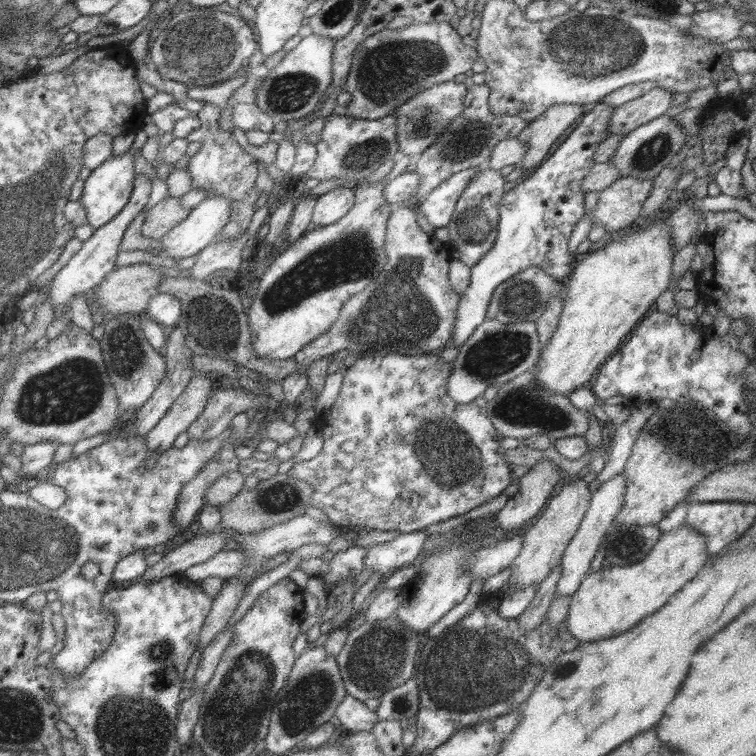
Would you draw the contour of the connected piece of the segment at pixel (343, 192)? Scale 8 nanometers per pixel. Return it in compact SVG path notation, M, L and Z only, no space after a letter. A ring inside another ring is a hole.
M353 186L337 187L321 194L311 211L312 226L327 226L339 220L354 204Z

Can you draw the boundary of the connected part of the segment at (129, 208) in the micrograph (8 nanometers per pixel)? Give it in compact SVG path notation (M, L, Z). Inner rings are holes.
M135 174L131 195L121 210L107 223L96 228L87 240L83 241L81 248L72 256L62 268L54 274L53 283L49 287L49 304L57 314L67 310L68 303L77 295L88 294L106 274L115 269L115 259L119 243L127 225L141 212L147 204L151 184L143 174Z

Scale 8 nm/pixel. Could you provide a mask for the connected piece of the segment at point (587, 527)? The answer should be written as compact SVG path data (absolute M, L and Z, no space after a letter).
M623 474L613 476L613 478L610 478L607 482L603 482L603 484L600 484L592 492L584 518L581 520L576 534L571 537L561 557L561 577L556 583L555 597L571 596L571 594L577 590L579 584L581 584L581 580L586 578L585 574L587 574L589 570L589 564L591 564L593 556L600 550L603 536L610 529L611 521L613 521L613 518L617 515L617 511L619 511L621 505L623 505L624 500L625 476L623 476Z

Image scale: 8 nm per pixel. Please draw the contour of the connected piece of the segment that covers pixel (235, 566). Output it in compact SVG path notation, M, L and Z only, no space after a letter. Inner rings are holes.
M233 546L224 548L211 559L187 568L182 574L193 582L207 577L232 578L246 564L244 555Z

